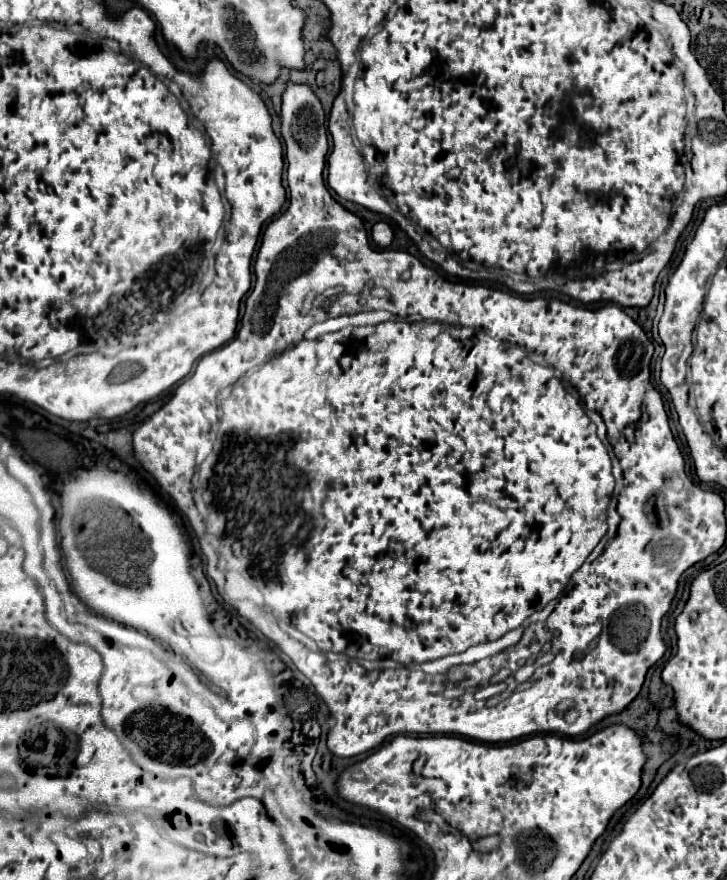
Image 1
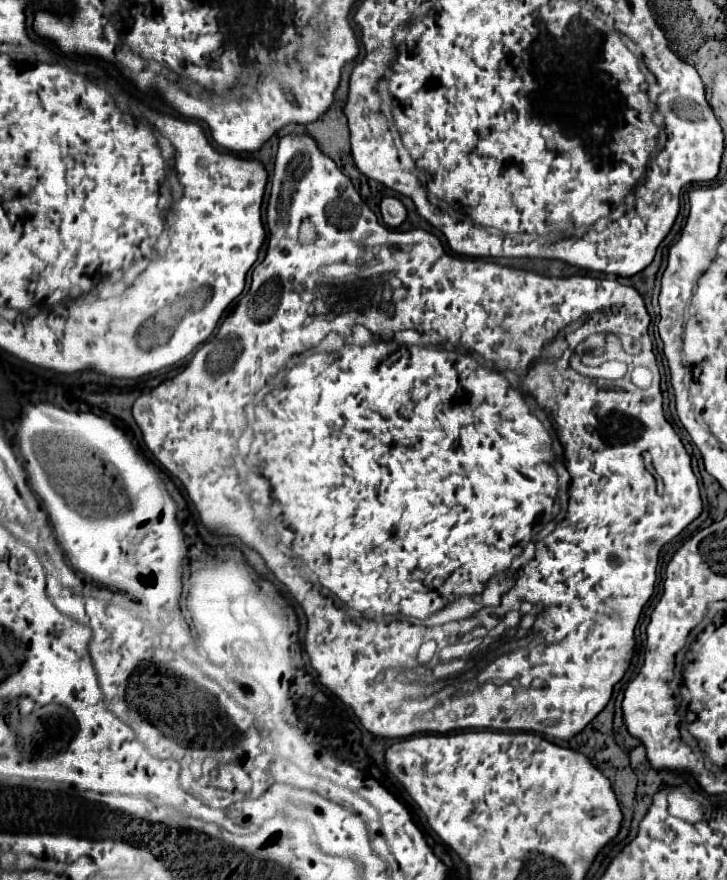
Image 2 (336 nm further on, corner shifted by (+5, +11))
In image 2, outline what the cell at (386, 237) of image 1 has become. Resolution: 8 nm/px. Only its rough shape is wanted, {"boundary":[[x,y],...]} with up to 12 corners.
{"boundary":[[395,196],[383,198],[379,208],[385,224],[401,226],[407,208]]}

